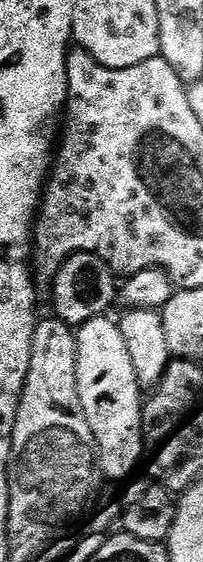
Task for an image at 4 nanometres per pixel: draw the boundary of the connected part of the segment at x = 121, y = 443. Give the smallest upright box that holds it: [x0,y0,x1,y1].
[75,316,145,483]

